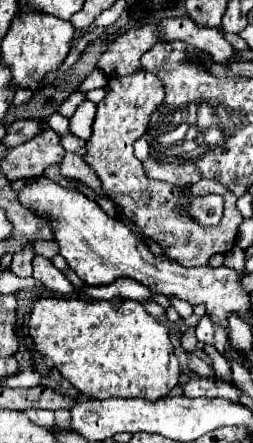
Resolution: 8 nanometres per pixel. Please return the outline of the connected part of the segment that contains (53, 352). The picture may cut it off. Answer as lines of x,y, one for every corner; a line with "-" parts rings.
45,297
31,311
29,335
37,351
87,399
115,395
157,401
179,379
179,363
173,355
167,327
161,327
139,301

